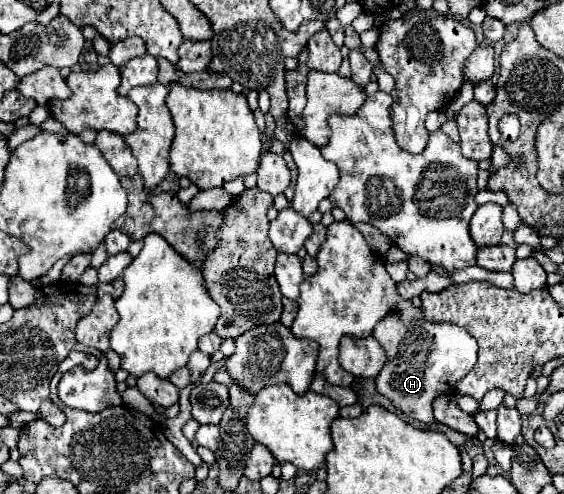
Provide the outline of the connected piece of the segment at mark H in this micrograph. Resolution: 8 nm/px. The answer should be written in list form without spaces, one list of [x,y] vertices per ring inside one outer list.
[[[392,313],[392,317],[384,317],[384,321],[376,325],[372,337],[378,339],[388,353],[388,361],[376,377],[378,393],[390,399],[392,405],[410,419],[428,425],[434,423],[432,401],[440,395],[454,395],[456,383],[474,367],[478,355],[478,343],[474,337],[454,323],[422,321],[418,329],[404,325],[400,317]]]

